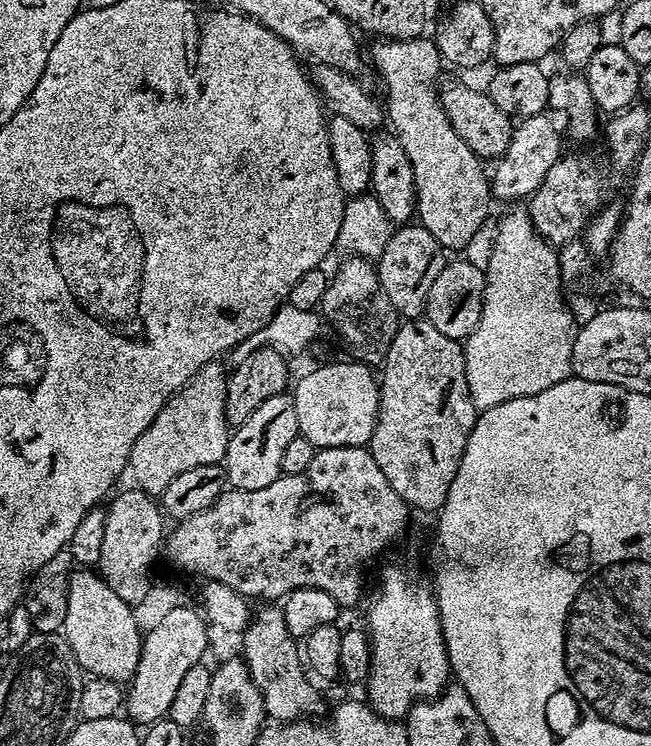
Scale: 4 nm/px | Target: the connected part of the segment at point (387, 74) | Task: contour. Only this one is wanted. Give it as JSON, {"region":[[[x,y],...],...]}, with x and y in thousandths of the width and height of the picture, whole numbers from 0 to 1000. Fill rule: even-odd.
{"region":[[[579,52],[568,86],[584,95],[584,107],[596,127],[593,155],[599,166],[602,161],[601,176],[618,190],[618,201],[624,201],[624,212],[630,212],[636,223],[642,298],[673,319],[684,335],[694,335],[716,331],[742,308],[759,264],[751,232],[743,232],[745,216],[704,185],[704,174],[697,174],[691,158],[685,158],[673,117],[679,107],[679,76],[668,52],[651,52]]]}

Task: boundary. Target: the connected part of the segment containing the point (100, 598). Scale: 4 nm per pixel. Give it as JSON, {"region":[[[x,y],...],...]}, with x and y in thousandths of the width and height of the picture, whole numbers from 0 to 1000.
{"region":[[[112,765],[104,782],[95,851],[131,902],[180,914],[201,913],[209,902],[218,862],[218,842],[209,838],[209,826],[203,820],[207,820],[204,811],[181,802],[181,796],[175,796],[146,765]]]}

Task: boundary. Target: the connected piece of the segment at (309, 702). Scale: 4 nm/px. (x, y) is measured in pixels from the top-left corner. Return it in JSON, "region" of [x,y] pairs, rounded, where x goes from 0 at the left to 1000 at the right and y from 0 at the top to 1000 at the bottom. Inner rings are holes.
{"region":[[[399,812],[406,815],[392,816],[390,824],[386,827],[384,835],[372,849],[375,857],[375,875],[372,883],[375,891],[381,895],[387,913],[396,920],[396,925],[406,937],[406,953],[413,961],[419,960],[424,968],[447,968],[462,962],[484,961],[484,954],[492,954],[498,949],[498,944],[492,940],[492,928],[482,918],[473,913],[476,908],[475,897],[470,894],[469,886],[464,883],[464,869],[458,862],[456,854],[445,850],[445,845],[439,842],[436,832],[436,818],[430,812]]]}

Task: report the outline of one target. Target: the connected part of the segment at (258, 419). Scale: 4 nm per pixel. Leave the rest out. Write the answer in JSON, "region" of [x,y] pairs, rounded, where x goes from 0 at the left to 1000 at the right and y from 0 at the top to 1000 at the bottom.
{"region":[[[441,524],[427,527],[421,534],[409,534],[378,560],[378,566],[361,570],[350,586],[350,602],[341,618],[349,647],[361,657],[402,657],[415,651],[433,637],[433,614],[439,598],[461,583],[458,550],[452,550],[452,534]]]}

